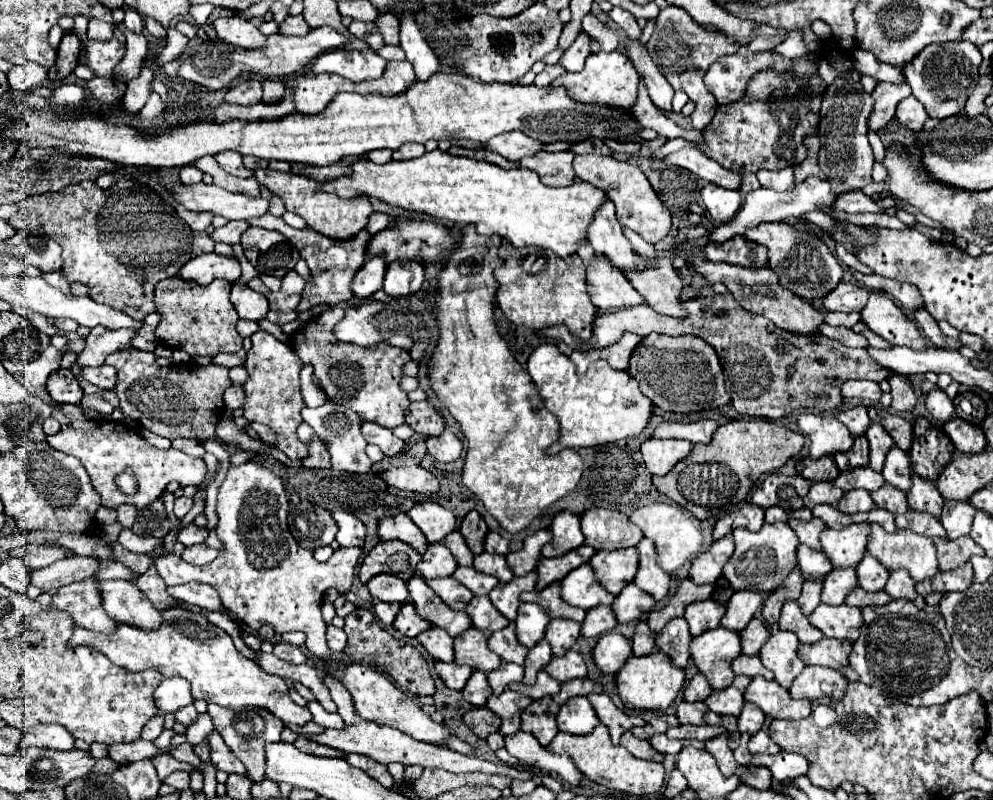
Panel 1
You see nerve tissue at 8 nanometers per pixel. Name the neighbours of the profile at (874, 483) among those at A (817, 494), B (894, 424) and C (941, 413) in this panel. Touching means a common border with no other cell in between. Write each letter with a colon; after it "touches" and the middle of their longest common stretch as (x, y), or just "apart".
A: touches (838, 486)
B: apart
C: apart

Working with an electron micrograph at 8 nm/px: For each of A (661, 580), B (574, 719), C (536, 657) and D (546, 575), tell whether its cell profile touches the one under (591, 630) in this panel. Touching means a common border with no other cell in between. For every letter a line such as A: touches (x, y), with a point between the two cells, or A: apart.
A: apart
B: apart
C: apart
D: apart

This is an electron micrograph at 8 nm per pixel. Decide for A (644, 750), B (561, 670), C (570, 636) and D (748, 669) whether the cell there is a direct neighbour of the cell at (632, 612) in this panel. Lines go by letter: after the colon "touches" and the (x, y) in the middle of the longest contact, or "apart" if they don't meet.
A: apart
B: apart
C: apart
D: apart

